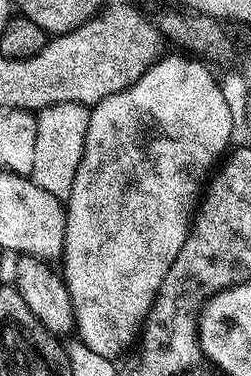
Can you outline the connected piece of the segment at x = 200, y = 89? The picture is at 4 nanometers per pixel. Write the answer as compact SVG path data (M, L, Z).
M189 55L181 56L183 57L162 56L131 87L127 87L115 95L107 95L99 104L90 108L90 122L87 123L82 158L79 159L78 170L75 171L74 182L71 183L70 195L65 205L65 247L63 250L65 269L63 268L63 276L73 304L75 333L84 345L91 347L91 351L110 359L117 359L117 356L129 344L132 346L138 340L145 317L149 314L149 308L153 305L155 295L163 283L163 275L167 275L171 263L175 263L175 255L179 255L179 247L183 247L183 243L187 239L195 210L203 196L203 190L214 172L215 166L226 156L231 145L231 115L228 114L227 103L223 103L220 80L215 73L213 77L212 71L204 65L206 63L204 60L194 59Z

